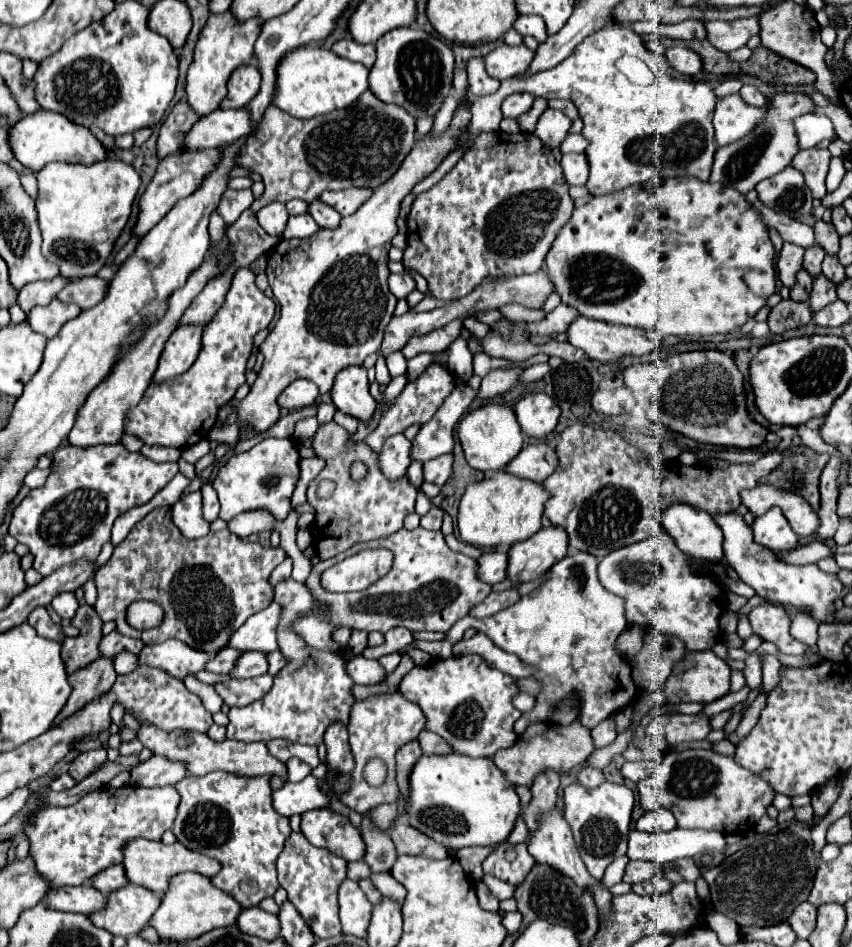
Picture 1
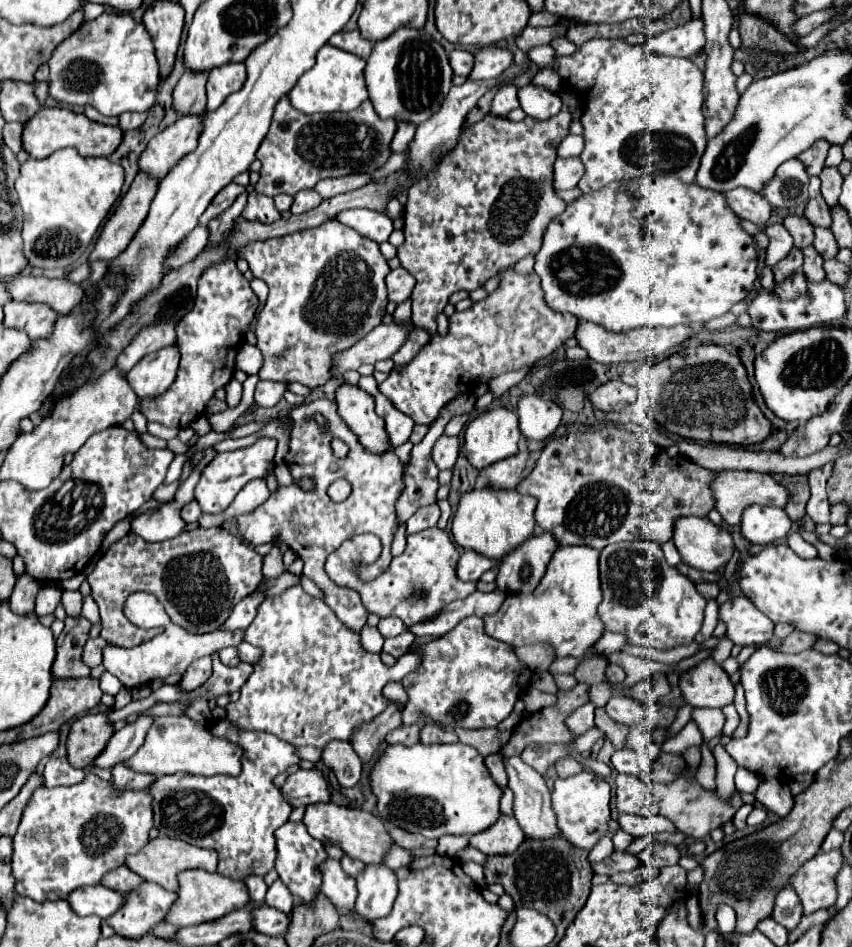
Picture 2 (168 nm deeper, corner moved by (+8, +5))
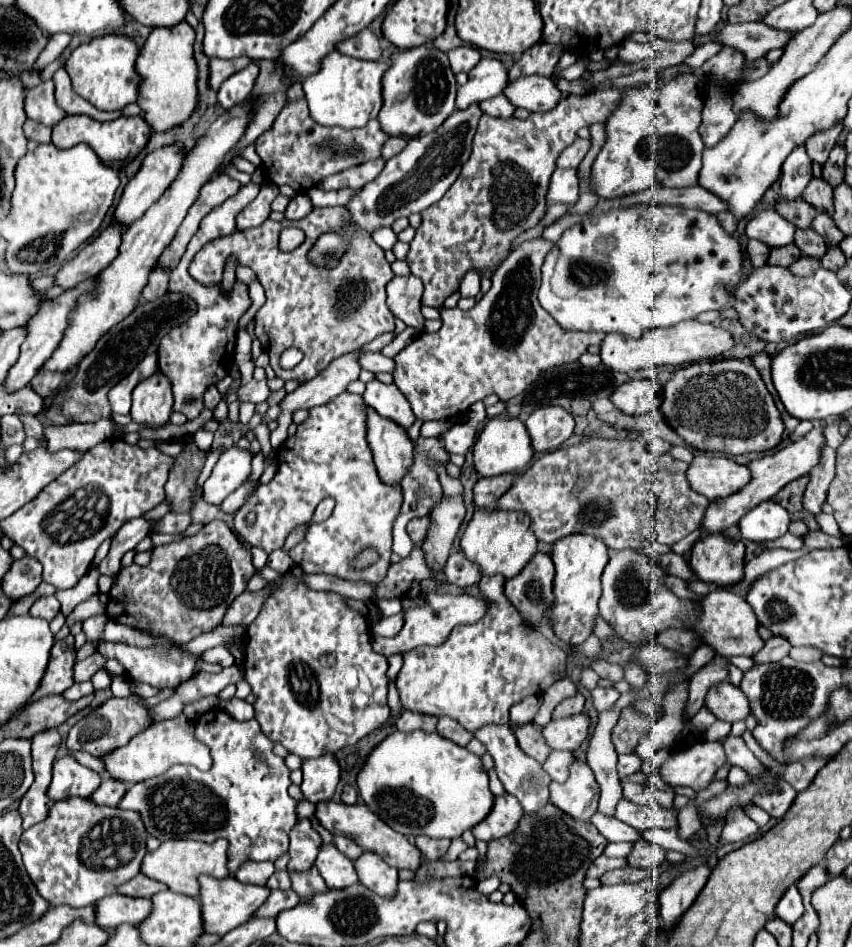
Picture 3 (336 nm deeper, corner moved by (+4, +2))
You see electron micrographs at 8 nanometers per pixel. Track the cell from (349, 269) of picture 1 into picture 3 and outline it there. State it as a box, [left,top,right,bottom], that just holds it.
[190,206,394,380]

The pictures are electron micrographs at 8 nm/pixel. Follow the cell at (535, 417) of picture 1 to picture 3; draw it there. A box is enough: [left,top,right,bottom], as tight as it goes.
[526,406,574,452]

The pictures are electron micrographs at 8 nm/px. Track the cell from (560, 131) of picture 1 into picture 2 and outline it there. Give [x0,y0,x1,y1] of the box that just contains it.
[518,85,562,121]

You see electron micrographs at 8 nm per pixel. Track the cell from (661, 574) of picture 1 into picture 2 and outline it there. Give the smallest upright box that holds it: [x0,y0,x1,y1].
[598,541,706,651]

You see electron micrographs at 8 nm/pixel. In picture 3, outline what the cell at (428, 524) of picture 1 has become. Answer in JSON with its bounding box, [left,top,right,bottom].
[406,516,428,544]

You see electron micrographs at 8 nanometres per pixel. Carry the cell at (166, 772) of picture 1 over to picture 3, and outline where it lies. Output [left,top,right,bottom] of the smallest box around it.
[90,778,126,808]

